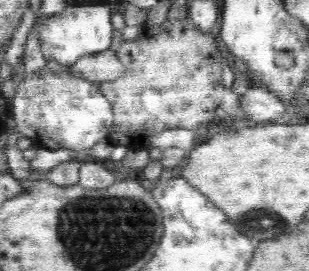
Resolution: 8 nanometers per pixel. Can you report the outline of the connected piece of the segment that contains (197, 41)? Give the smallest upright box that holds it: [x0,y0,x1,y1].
[99,17,242,149]

